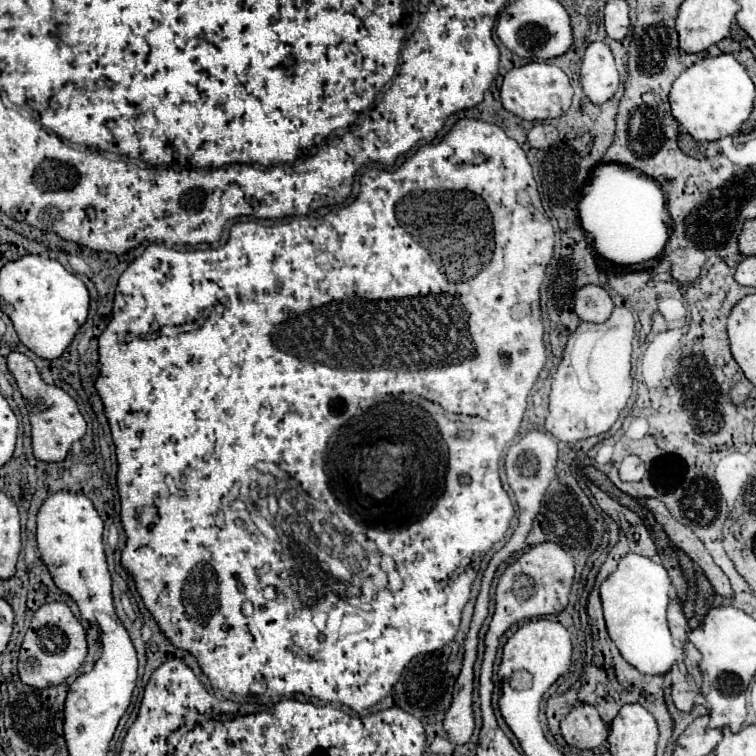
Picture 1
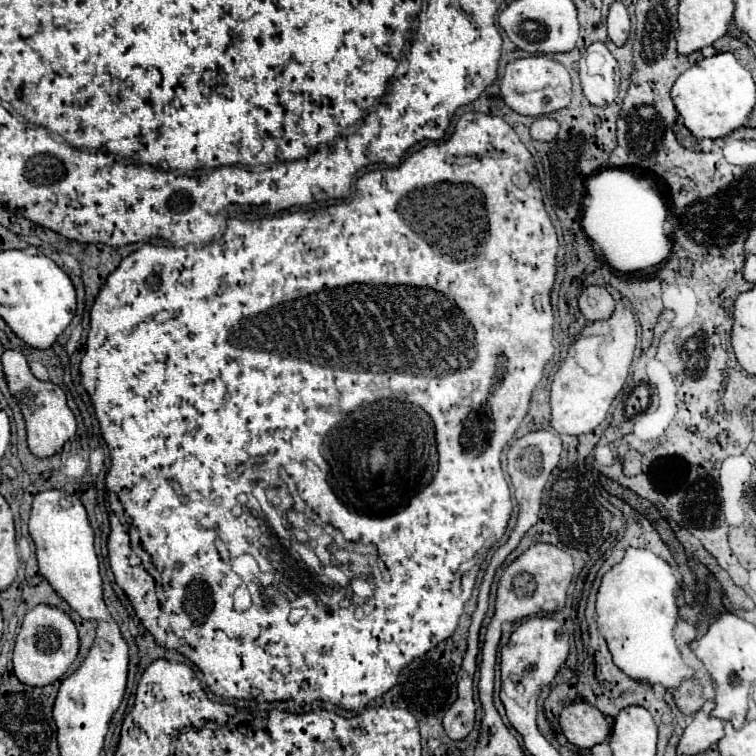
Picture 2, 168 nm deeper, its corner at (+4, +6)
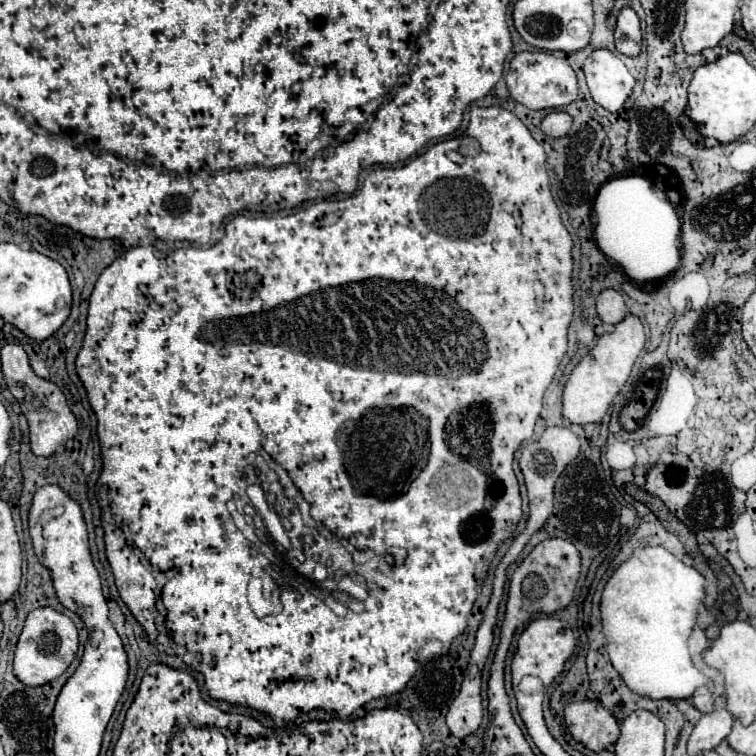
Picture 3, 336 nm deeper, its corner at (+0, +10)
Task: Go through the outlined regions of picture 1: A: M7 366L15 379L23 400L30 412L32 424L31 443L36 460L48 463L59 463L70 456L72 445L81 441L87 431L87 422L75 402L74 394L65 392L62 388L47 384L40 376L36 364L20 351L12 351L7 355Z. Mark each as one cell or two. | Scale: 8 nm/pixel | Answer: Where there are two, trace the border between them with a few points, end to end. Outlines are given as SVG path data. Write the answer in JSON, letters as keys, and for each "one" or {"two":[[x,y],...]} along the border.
{"A":"one"}

